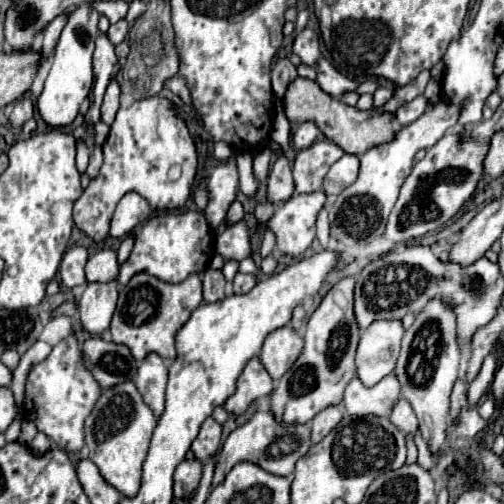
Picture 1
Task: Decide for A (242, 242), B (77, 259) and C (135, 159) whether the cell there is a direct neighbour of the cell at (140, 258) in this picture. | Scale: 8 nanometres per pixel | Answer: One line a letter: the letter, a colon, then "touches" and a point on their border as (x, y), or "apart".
A: touches (213, 243)
B: apart
C: touches (169, 210)

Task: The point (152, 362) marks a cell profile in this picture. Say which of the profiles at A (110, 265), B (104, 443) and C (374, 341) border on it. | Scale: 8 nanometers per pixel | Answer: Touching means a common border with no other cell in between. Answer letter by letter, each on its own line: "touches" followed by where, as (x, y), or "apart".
A: apart
B: touches (144, 400)
C: apart

